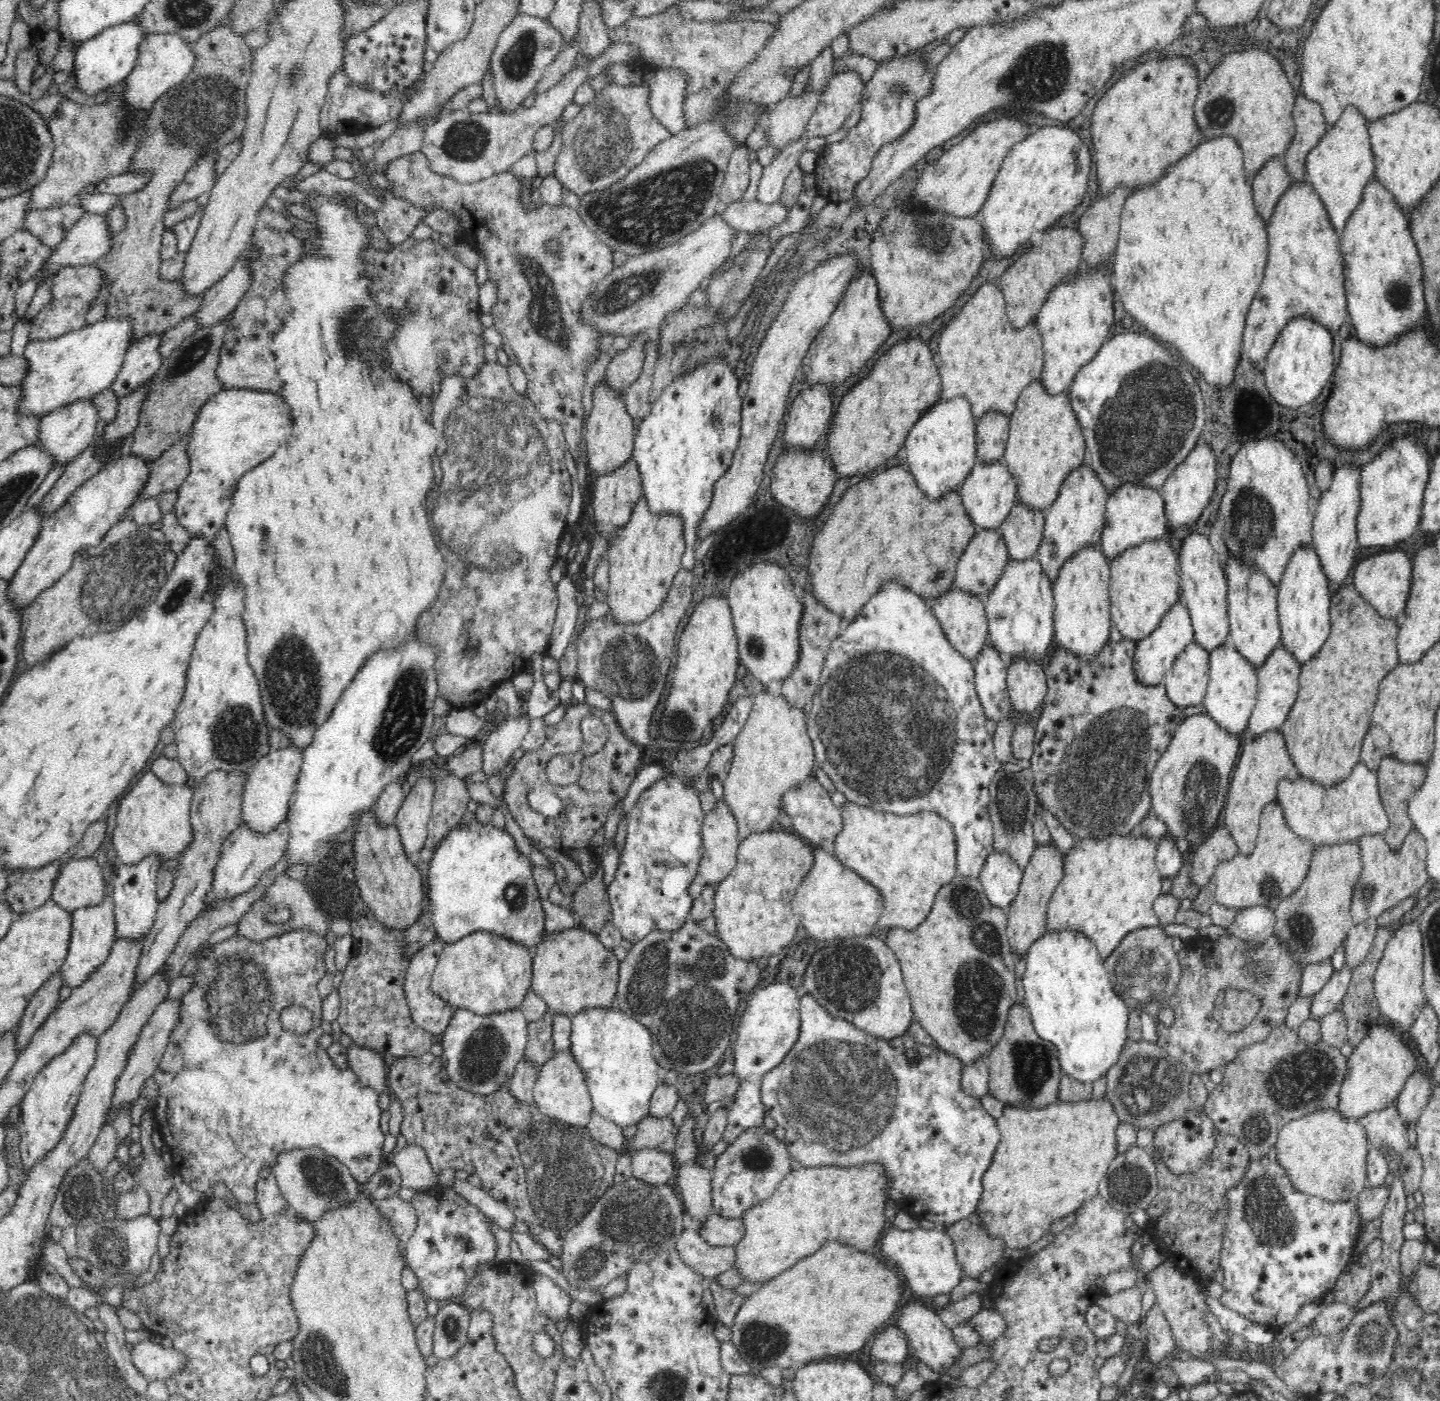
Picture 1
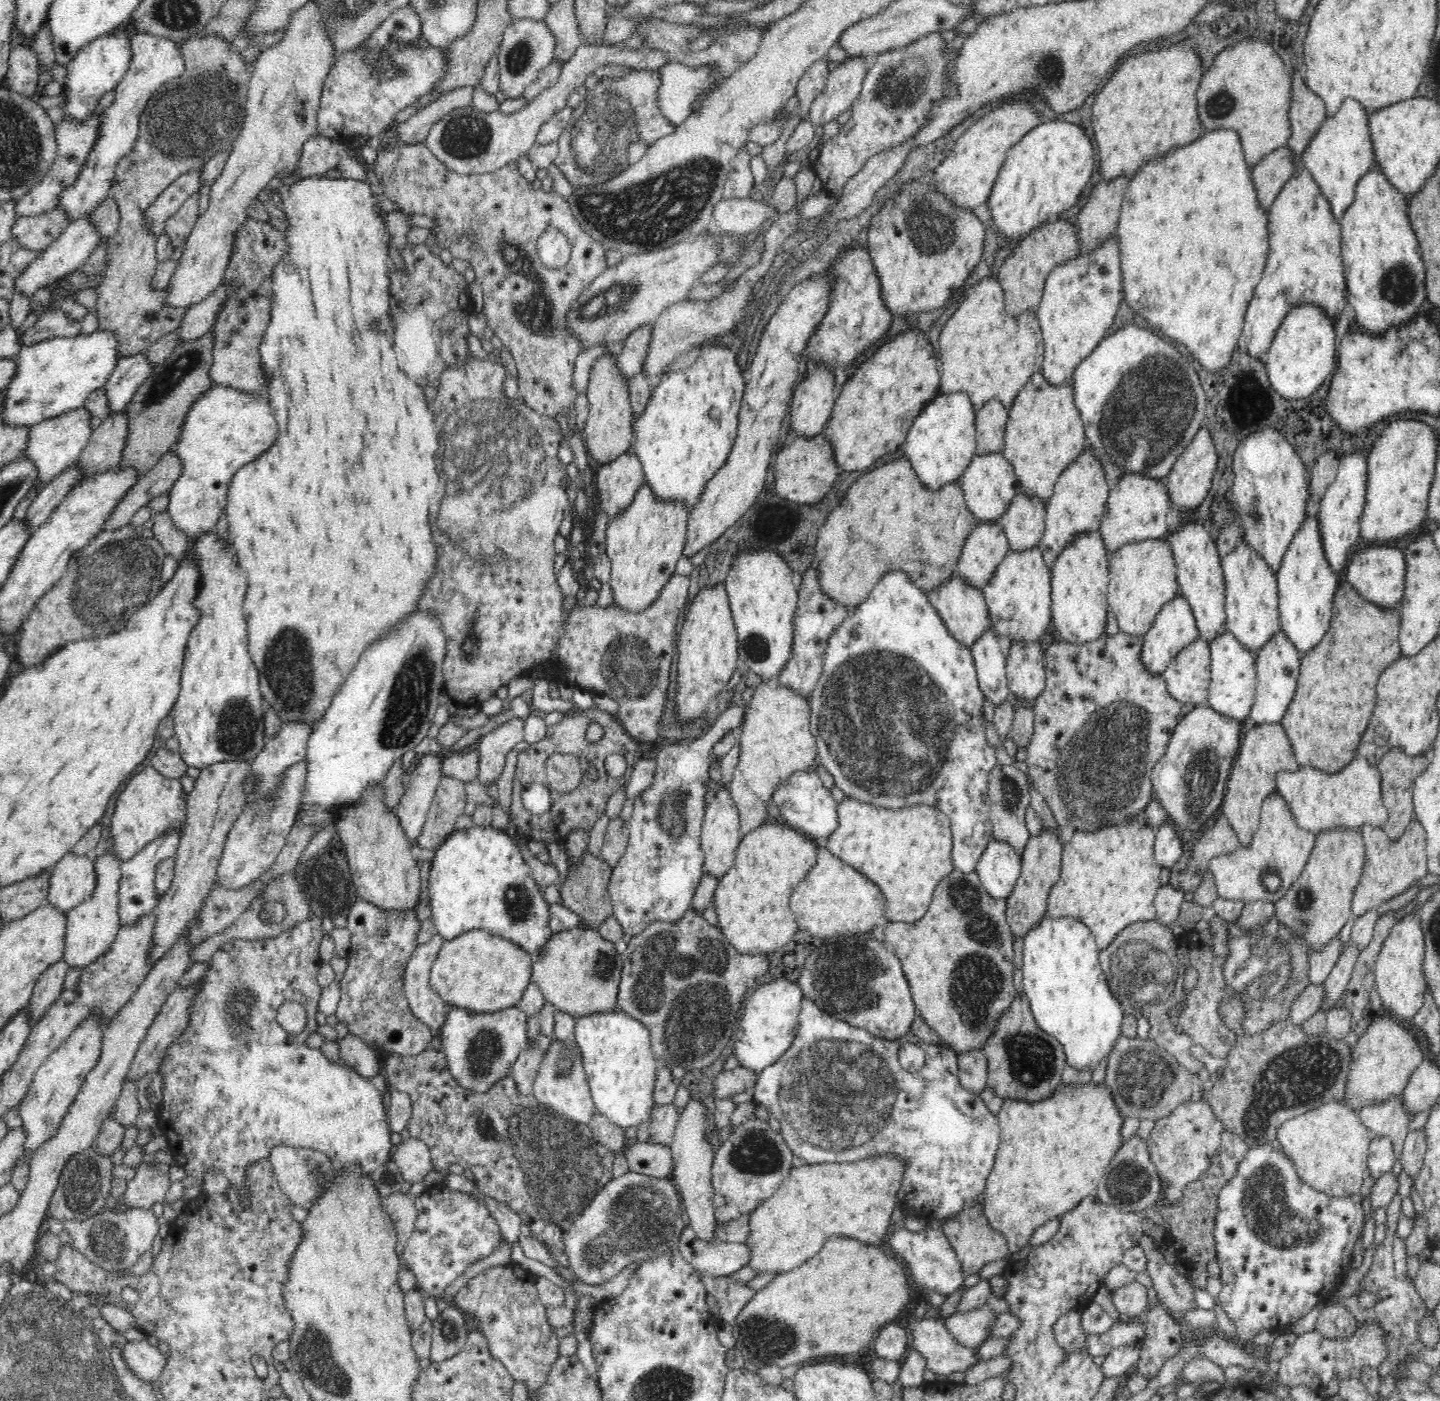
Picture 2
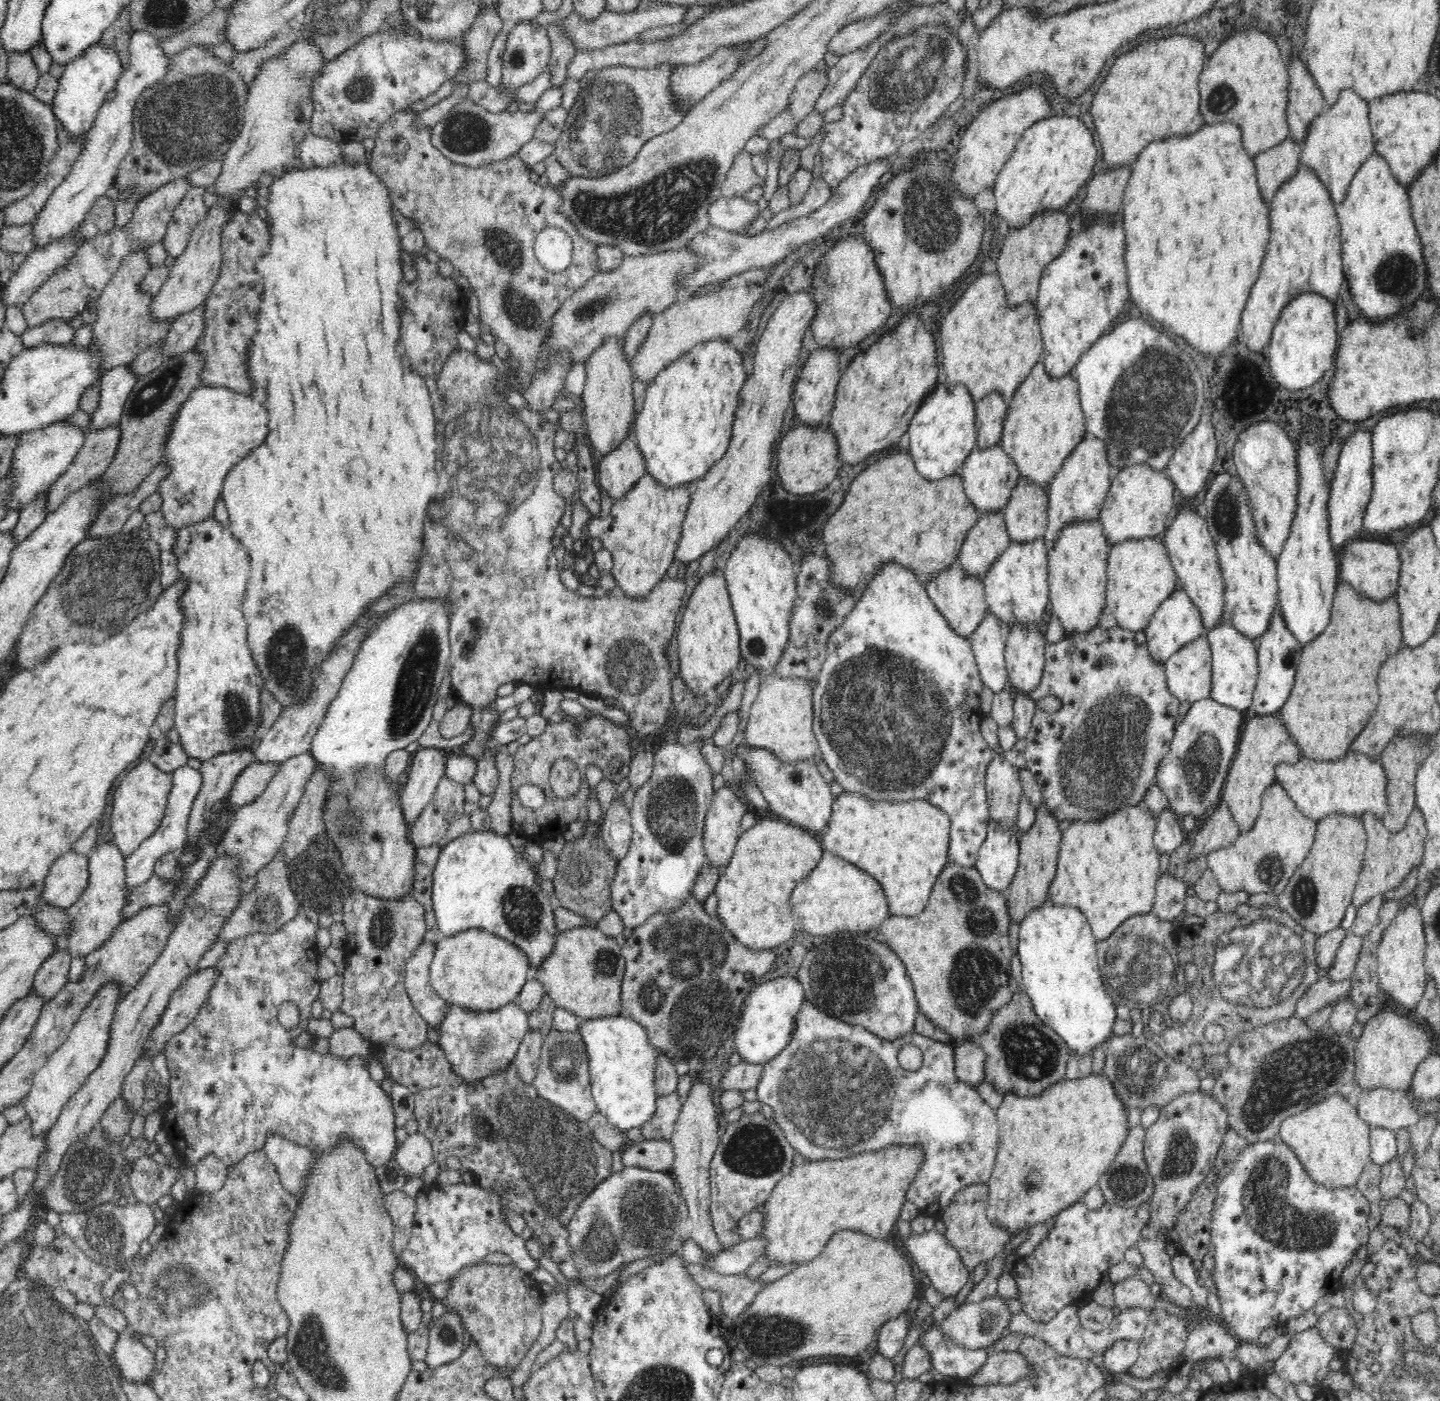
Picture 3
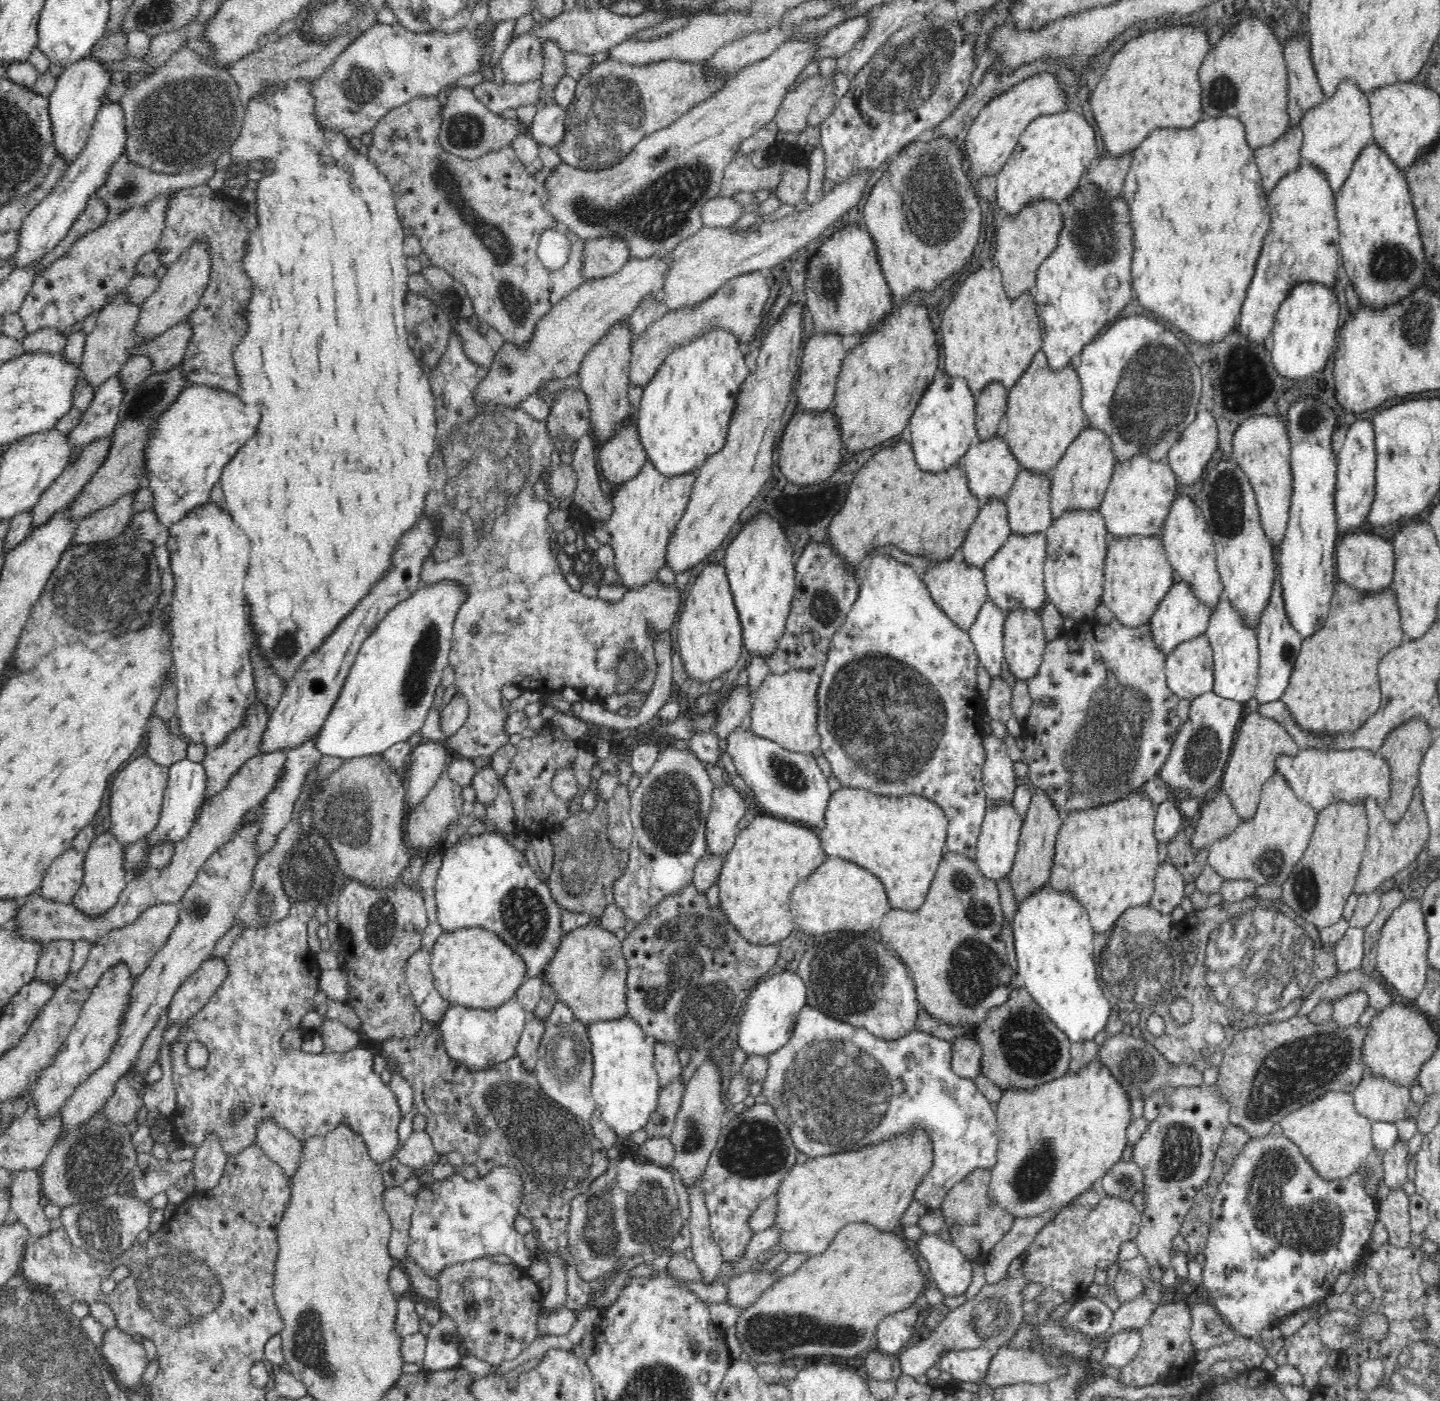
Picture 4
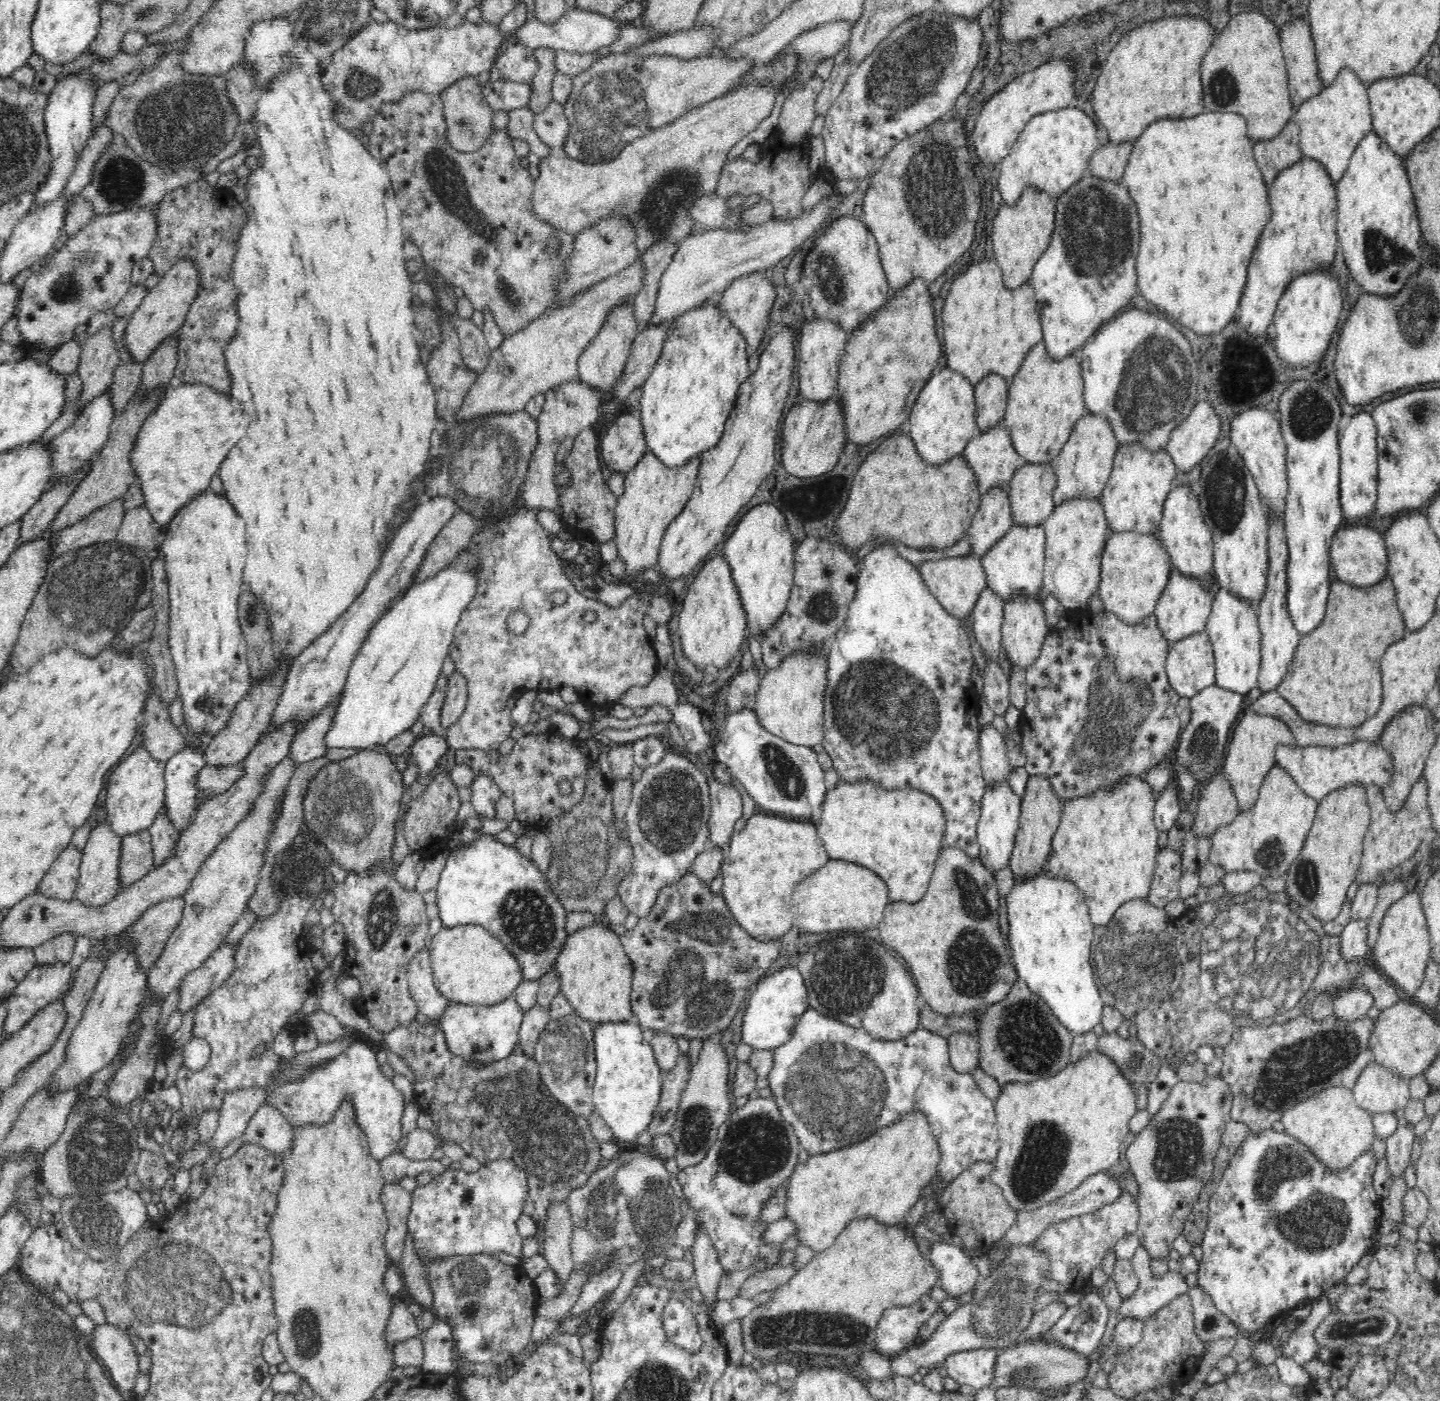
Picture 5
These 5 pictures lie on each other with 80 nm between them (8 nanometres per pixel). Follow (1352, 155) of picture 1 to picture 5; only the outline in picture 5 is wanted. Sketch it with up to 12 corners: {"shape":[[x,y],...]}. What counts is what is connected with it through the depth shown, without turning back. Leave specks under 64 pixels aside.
{"shape":[[1353,70],[1293,112],[1304,157],[1336,185],[1373,132]]}

